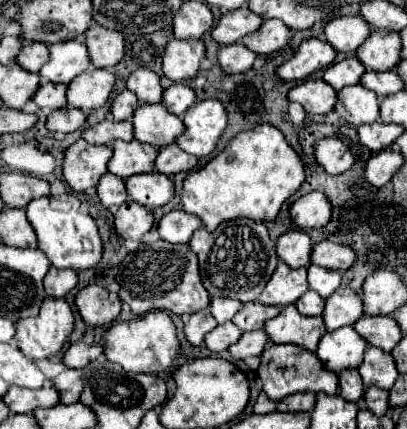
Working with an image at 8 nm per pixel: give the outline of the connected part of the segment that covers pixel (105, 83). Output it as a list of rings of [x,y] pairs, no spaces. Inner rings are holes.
[[[89,68],[87,72],[71,80],[71,84],[67,86],[67,104],[83,112],[99,108],[107,102],[113,90],[113,82],[115,82],[113,70]]]

